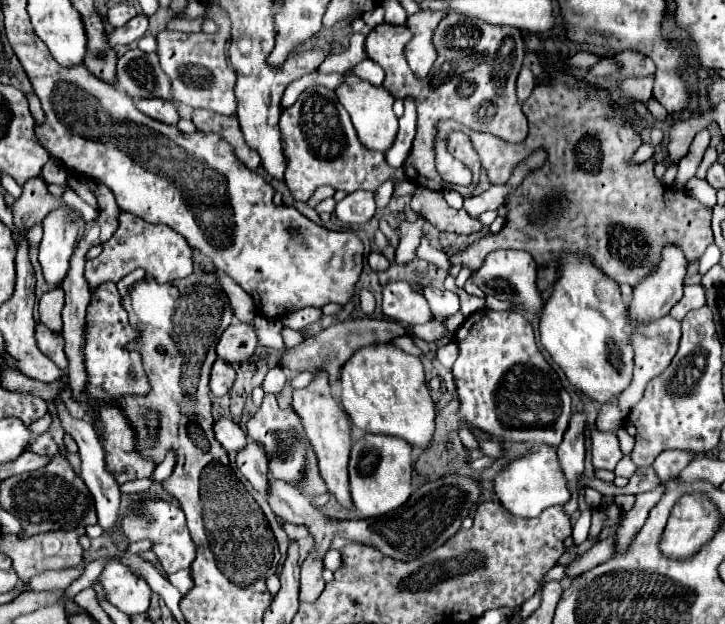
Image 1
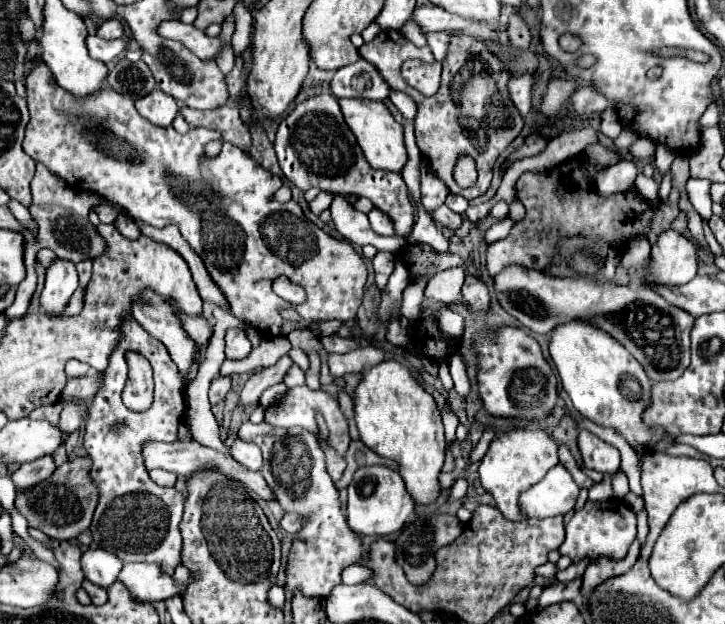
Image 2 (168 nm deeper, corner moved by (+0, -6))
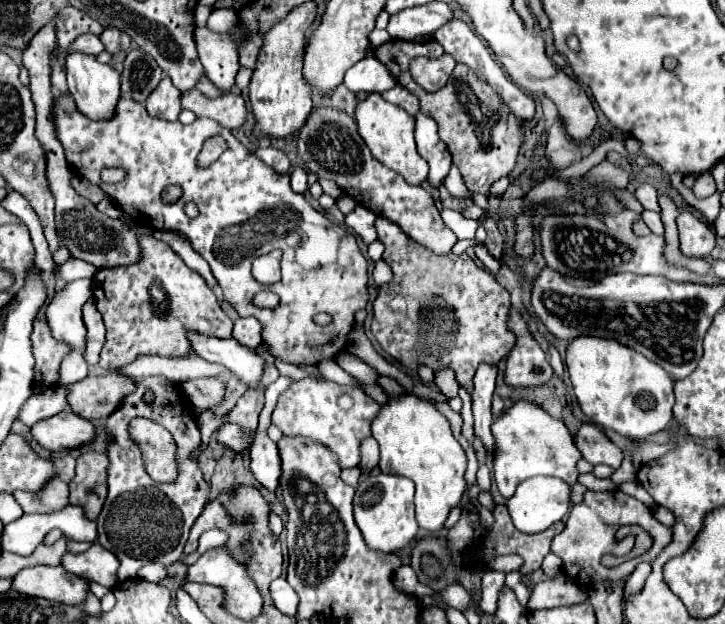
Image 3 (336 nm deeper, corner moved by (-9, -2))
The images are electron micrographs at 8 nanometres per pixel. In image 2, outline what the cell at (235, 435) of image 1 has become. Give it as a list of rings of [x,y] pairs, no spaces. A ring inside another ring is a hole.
[[[236,440],[232,444],[232,448],[230,448],[230,454],[234,456],[234,460],[238,460],[248,470],[258,472],[262,468],[262,452],[260,452],[260,448],[256,444]]]

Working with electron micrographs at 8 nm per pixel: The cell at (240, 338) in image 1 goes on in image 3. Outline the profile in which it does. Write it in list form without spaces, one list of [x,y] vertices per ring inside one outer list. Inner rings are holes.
[[[253,316],[237,318],[233,338],[239,340],[239,344],[243,344],[245,348],[257,348],[261,344],[261,324]]]

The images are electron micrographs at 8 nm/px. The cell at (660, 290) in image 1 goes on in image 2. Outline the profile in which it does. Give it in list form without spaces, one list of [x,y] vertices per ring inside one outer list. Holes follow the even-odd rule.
[[[666,230],[652,246],[650,278],[658,284],[686,284],[698,270],[698,244],[676,230]]]

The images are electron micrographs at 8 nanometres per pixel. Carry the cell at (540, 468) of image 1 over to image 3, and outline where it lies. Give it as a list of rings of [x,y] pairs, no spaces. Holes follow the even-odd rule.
[[[519,400],[493,422],[491,432],[495,436],[495,482],[503,498],[511,498],[519,482],[537,474],[557,476],[569,484],[577,482],[577,462],[581,458],[581,452],[577,450],[567,426],[561,420],[551,418],[543,408]]]

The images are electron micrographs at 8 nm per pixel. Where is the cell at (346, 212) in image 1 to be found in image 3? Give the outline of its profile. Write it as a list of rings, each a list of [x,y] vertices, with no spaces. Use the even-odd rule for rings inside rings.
[[[357,206],[351,214],[345,216],[345,224],[363,238],[365,244],[371,244],[373,240],[377,240],[377,232],[375,232],[375,214],[365,208],[365,206]]]

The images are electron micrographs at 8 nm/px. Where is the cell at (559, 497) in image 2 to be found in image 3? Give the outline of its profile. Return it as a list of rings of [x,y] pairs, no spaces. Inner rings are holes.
[[[535,476],[535,478],[523,480],[523,484],[519,484],[517,492],[513,494],[513,498],[507,500],[507,508],[513,518],[513,524],[521,532],[541,532],[549,528],[551,524],[563,520],[571,506],[573,506],[571,504],[571,484],[559,478],[551,478],[551,476]]]

